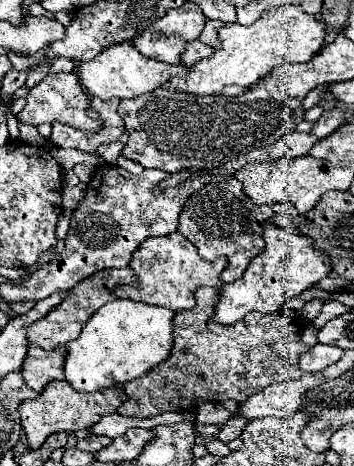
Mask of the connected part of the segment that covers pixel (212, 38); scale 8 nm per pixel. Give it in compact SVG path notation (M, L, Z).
M206 20L206 26L204 26L202 34L200 34L200 40L204 44L216 48L218 46L218 30L220 30L220 26L224 26L220 20Z

